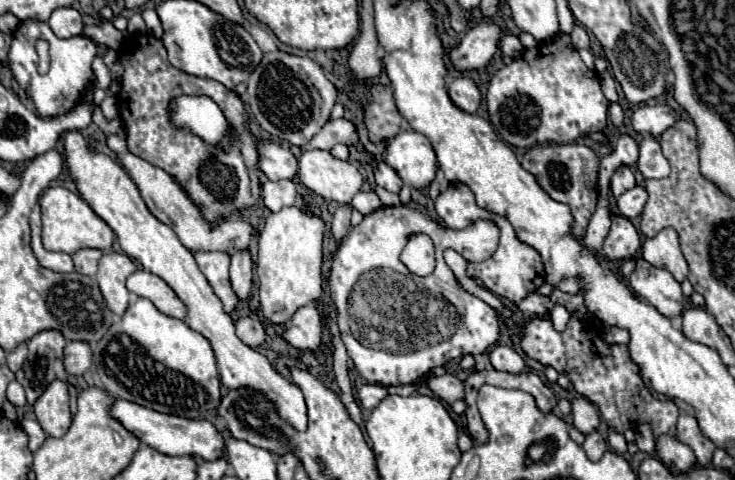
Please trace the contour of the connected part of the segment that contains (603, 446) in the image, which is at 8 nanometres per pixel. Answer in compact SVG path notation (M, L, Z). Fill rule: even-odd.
M595 431L595 433L589 433L589 435L585 437L583 449L585 449L585 453L587 453L587 457L589 457L591 461L597 461L597 459L601 459L603 453L607 451L607 443L605 443L605 439L601 437L601 433Z

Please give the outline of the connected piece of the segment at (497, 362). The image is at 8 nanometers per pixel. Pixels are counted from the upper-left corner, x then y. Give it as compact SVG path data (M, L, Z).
M495 345L489 353L489 361L497 371L507 371L507 373L521 373L525 369L525 361L521 355L517 355L511 347Z

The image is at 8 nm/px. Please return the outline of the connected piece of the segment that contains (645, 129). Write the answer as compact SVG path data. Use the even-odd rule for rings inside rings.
M641 105L635 109L631 123L637 133L659 139L663 131L675 125L675 111L669 105Z

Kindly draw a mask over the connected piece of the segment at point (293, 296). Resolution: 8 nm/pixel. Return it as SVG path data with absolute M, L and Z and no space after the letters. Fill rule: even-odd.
M291 205L271 213L265 227L259 231L257 275L259 275L259 301L267 321L283 325L291 315L321 297L323 293L323 238L325 223L321 217Z

